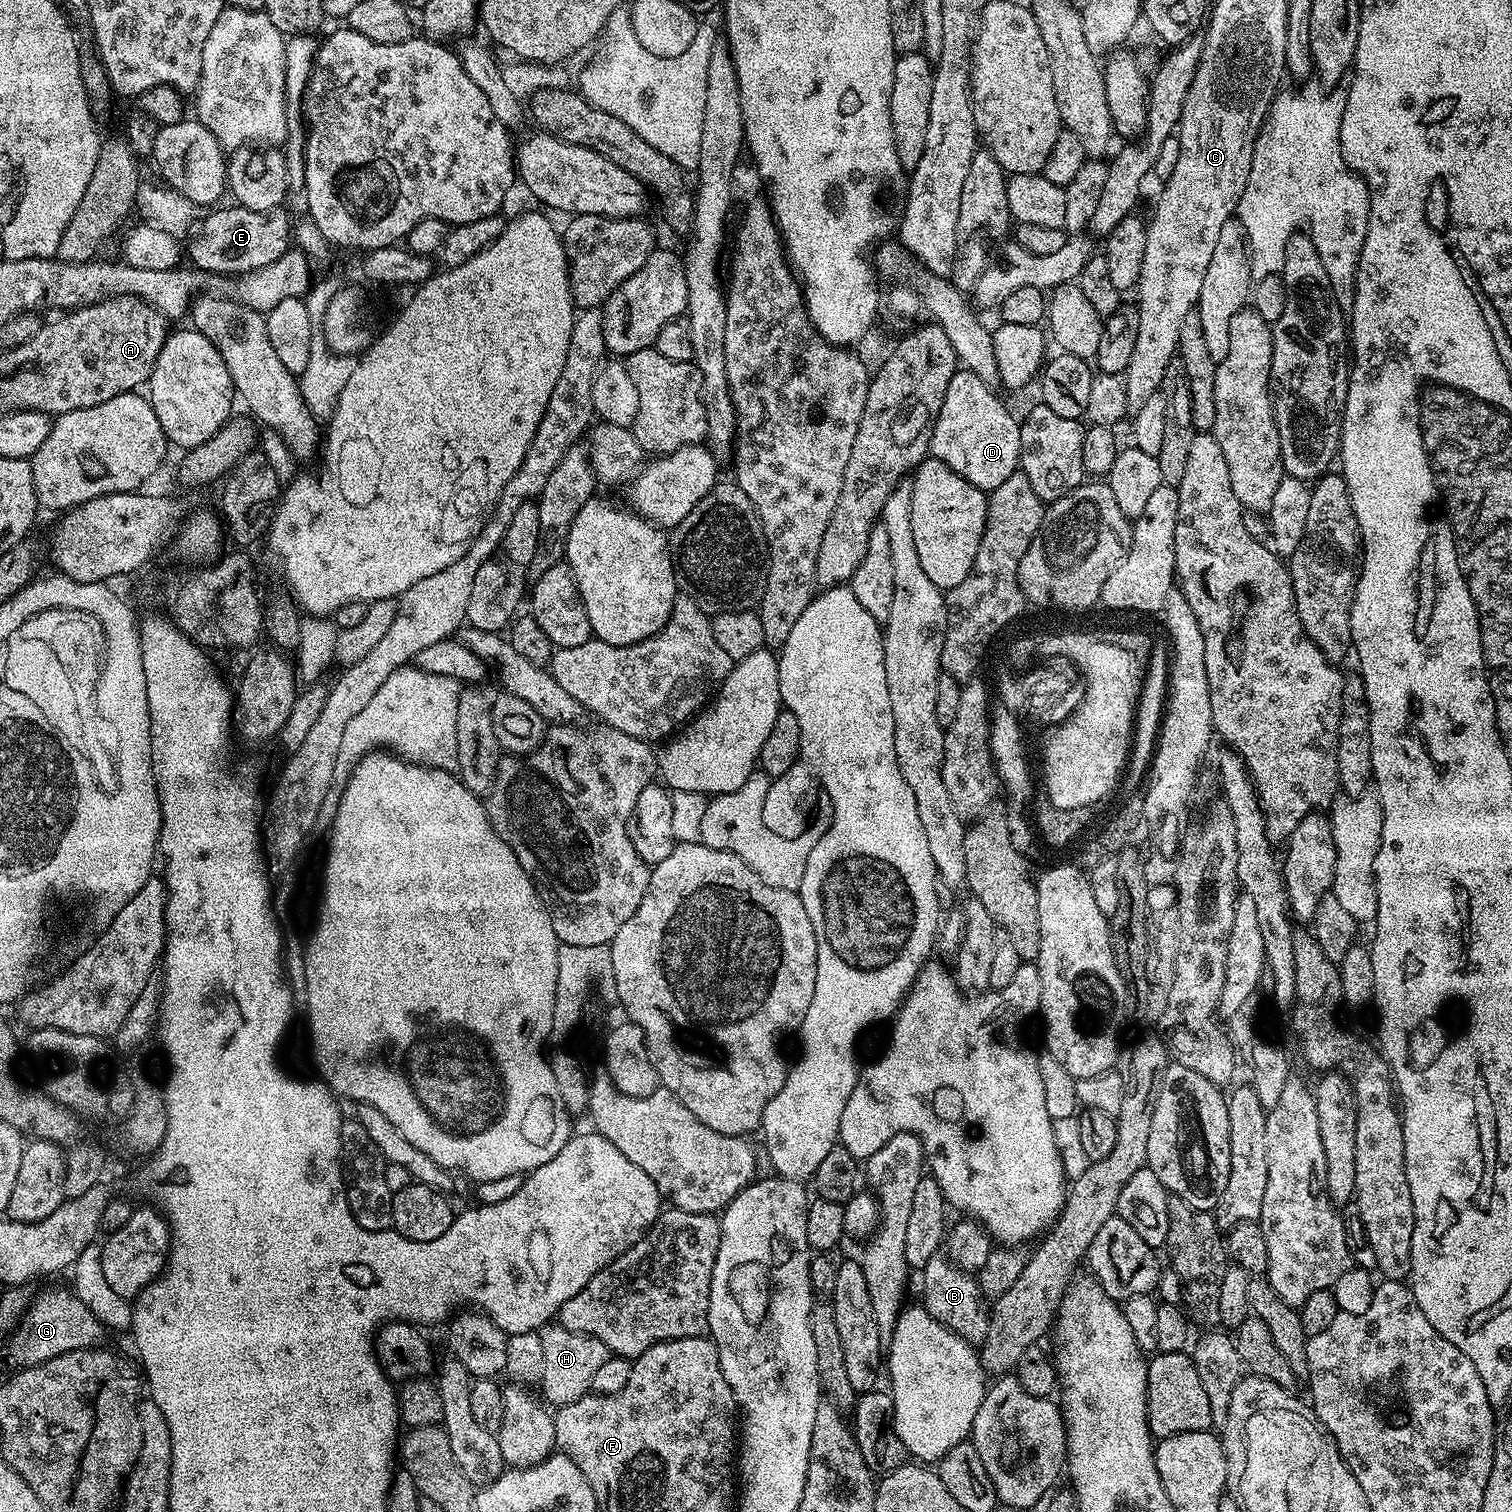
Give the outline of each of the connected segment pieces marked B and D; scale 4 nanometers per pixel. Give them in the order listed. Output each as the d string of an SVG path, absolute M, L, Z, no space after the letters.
M937 1254L934 1258L930 1258L930 1262L926 1262L926 1266L922 1269L922 1276L924 1276L922 1307L969 1344L980 1345L986 1338L989 1309L980 1291L979 1279L973 1273L966 1272L953 1264L944 1254Z
M958 370L954 378L950 378L950 390L946 390L946 398L942 402L942 410L934 422L931 455L941 460L950 470L954 470L966 482L981 488L986 494L993 492L1010 474L1020 467L1020 420L1012 417L1012 412L996 397L997 389L991 384L982 382L978 374L967 370Z

